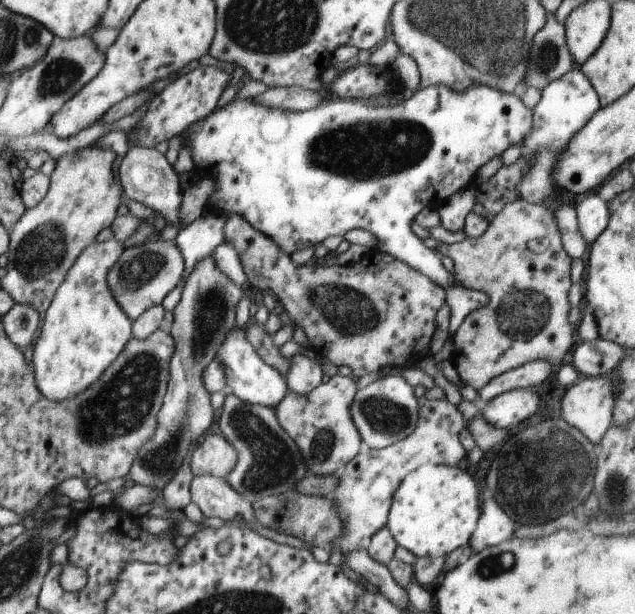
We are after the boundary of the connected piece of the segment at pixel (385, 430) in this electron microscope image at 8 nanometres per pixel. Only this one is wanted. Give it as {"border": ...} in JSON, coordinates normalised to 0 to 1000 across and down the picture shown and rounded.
{"border":[[[611,611],[562,635],[553,656],[553,679],[572,718],[583,730],[603,731],[625,718],[635,718],[650,705],[658,687],[658,653],[652,630],[633,611]]]}

